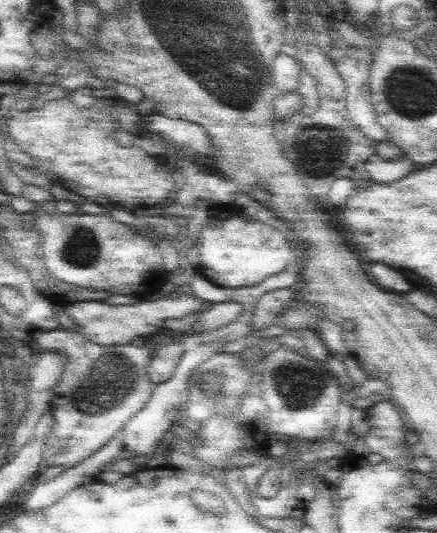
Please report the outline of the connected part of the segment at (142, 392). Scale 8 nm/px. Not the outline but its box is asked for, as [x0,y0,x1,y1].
[32,302,242,472]

